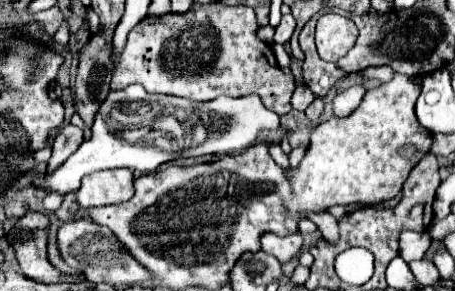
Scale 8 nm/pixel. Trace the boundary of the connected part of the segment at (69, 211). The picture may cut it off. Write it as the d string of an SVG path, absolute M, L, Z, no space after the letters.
M70 193L70 195L64 195L64 201L62 201L62 207L56 211L56 217L60 221L72 221L78 213L78 201L76 201L76 193Z

